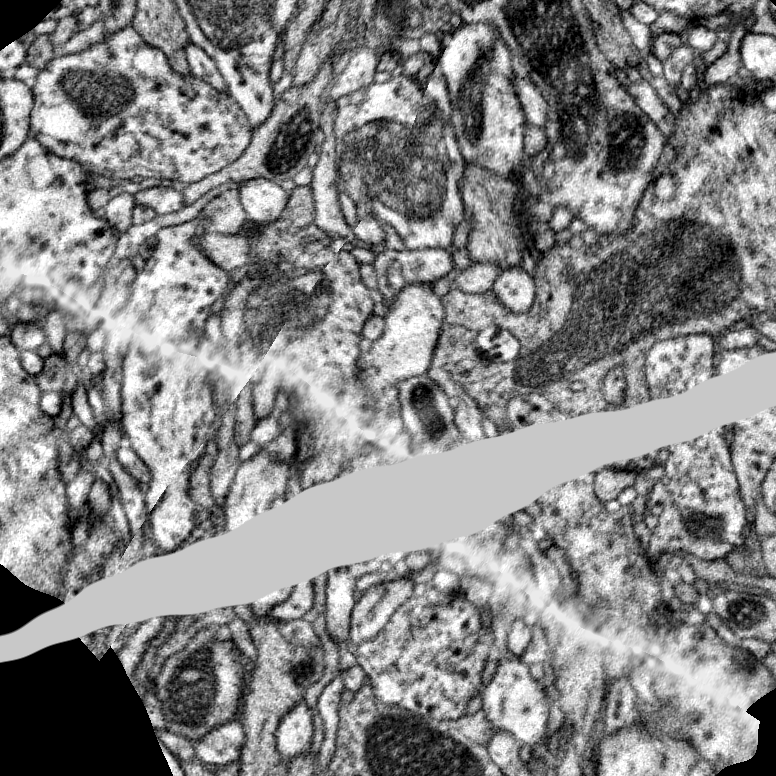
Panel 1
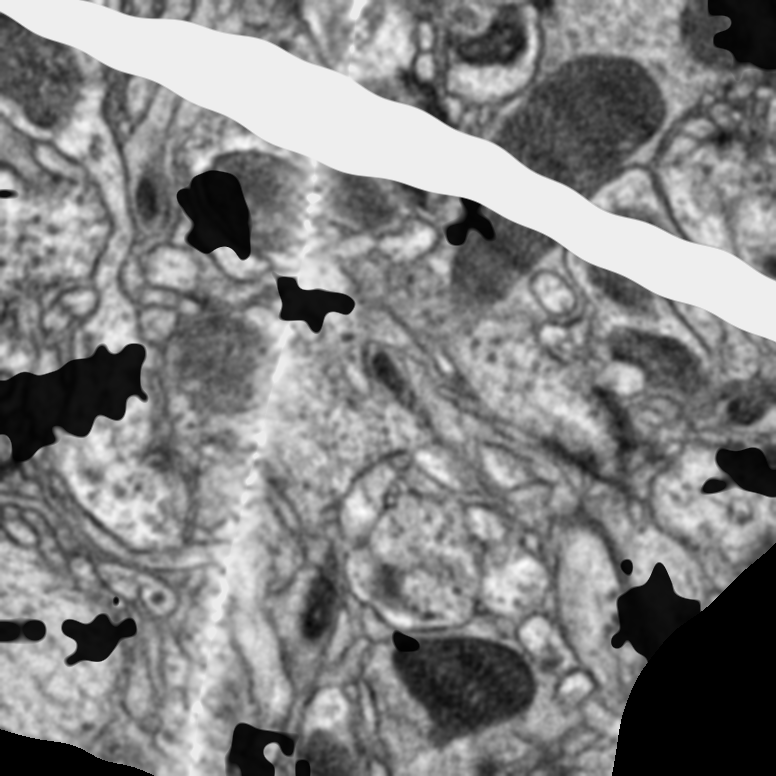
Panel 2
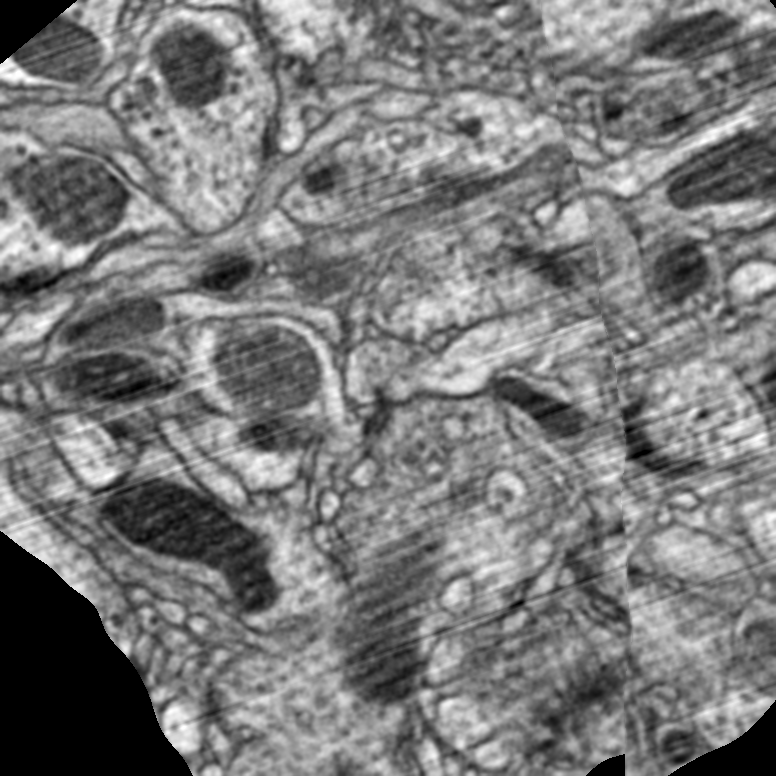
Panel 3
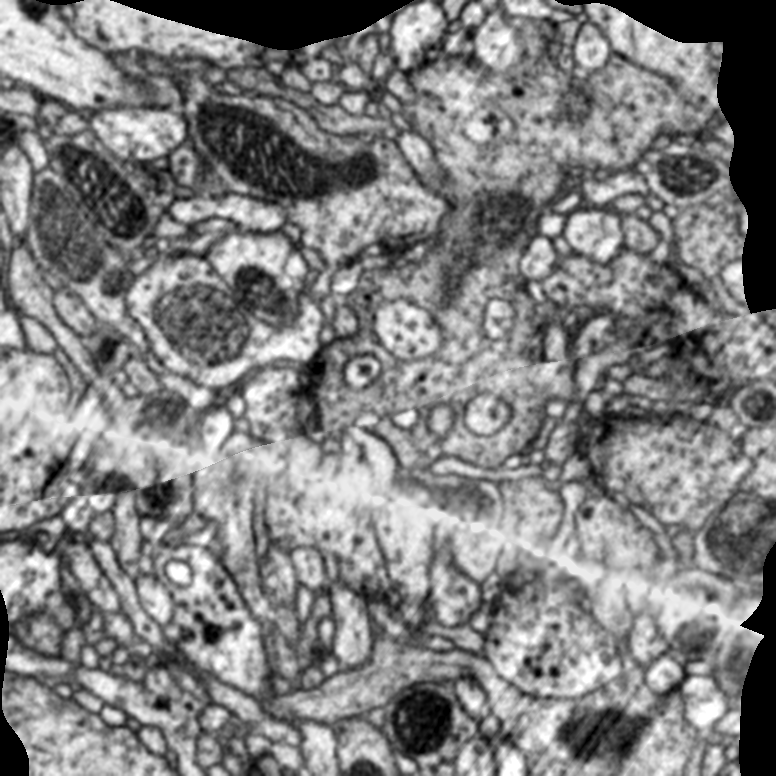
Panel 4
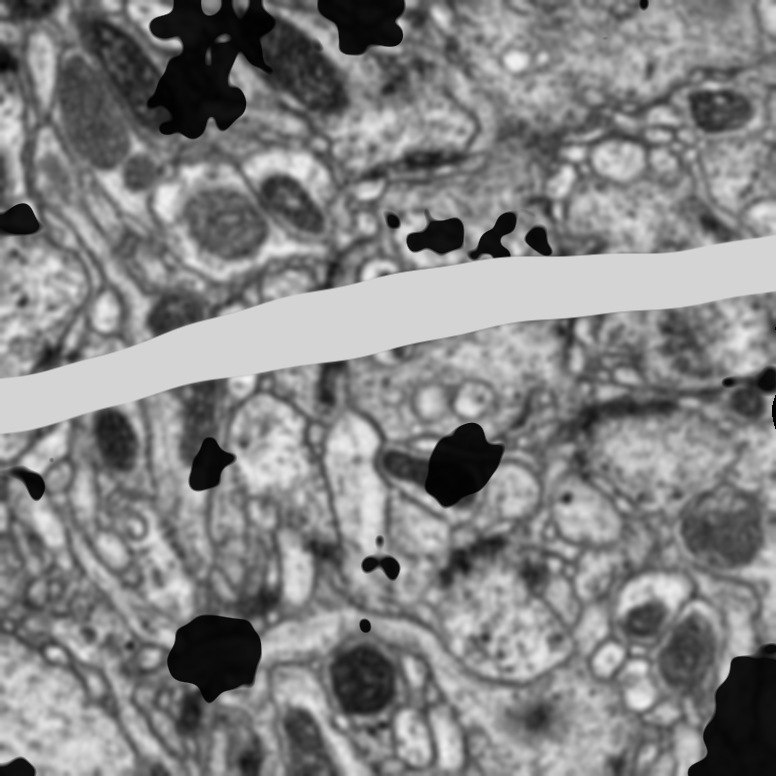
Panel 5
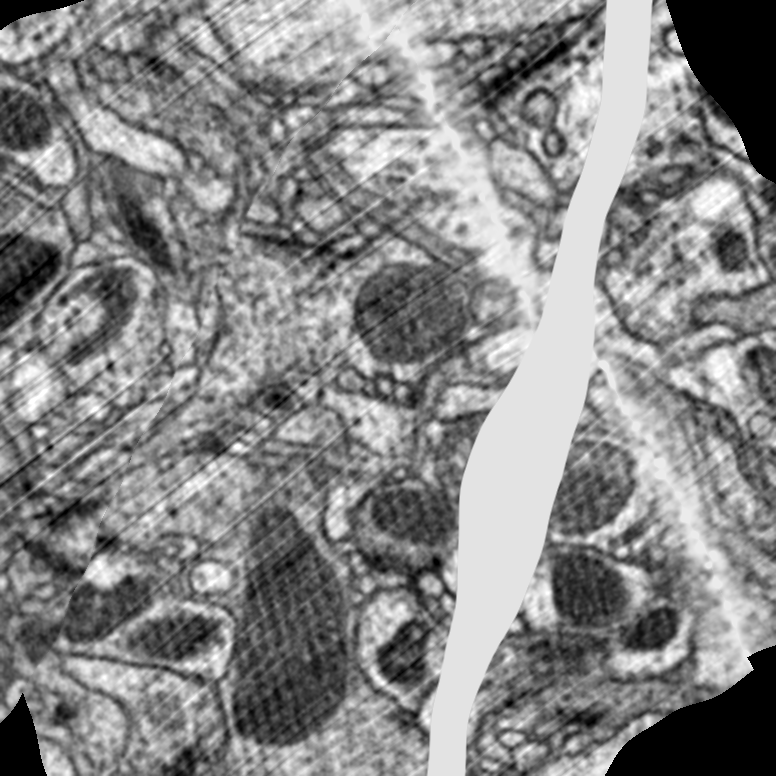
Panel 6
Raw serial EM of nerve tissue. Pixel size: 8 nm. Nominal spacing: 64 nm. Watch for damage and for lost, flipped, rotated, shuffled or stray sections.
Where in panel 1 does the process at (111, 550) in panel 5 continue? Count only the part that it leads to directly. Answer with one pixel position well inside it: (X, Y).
(118, 277)

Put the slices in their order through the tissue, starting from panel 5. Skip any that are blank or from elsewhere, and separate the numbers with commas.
5, 4, 3, 1, 2, 6

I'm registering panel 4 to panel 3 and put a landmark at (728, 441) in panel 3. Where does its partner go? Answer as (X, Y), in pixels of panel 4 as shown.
(582, 648)

